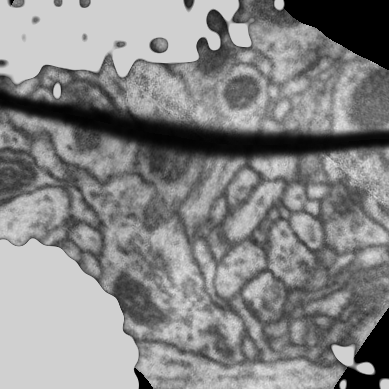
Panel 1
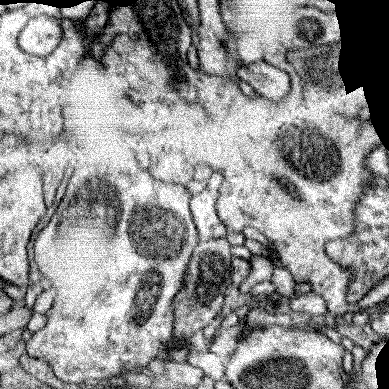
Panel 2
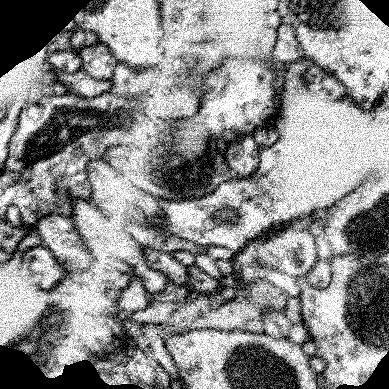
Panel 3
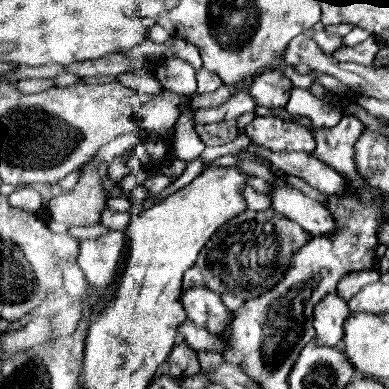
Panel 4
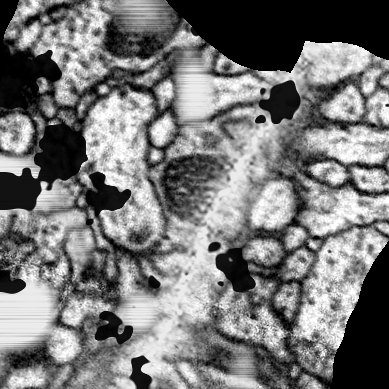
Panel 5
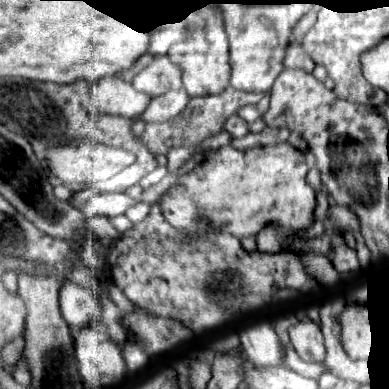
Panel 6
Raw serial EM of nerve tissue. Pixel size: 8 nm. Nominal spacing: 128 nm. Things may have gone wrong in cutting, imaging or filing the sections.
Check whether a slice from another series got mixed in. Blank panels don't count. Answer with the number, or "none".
2

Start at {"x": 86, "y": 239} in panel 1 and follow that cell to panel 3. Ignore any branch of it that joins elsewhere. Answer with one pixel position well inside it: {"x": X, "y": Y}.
{"x": 125, "y": 81}

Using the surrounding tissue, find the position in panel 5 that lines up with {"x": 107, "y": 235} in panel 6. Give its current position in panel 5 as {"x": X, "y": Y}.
{"x": 126, "y": 281}

